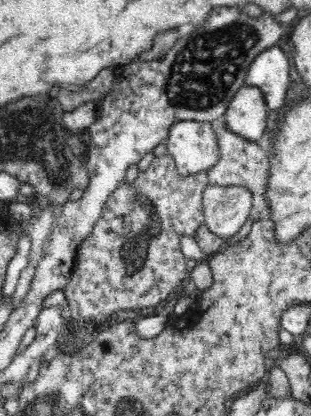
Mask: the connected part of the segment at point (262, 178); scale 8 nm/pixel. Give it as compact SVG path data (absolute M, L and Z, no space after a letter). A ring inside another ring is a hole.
M223 121L213 122L213 127L219 137L221 158L219 164L207 172L208 182L217 186L247 186L252 194L249 216L253 223L265 214L265 189L268 183L270 151L263 150L255 141L247 141L230 132Z

